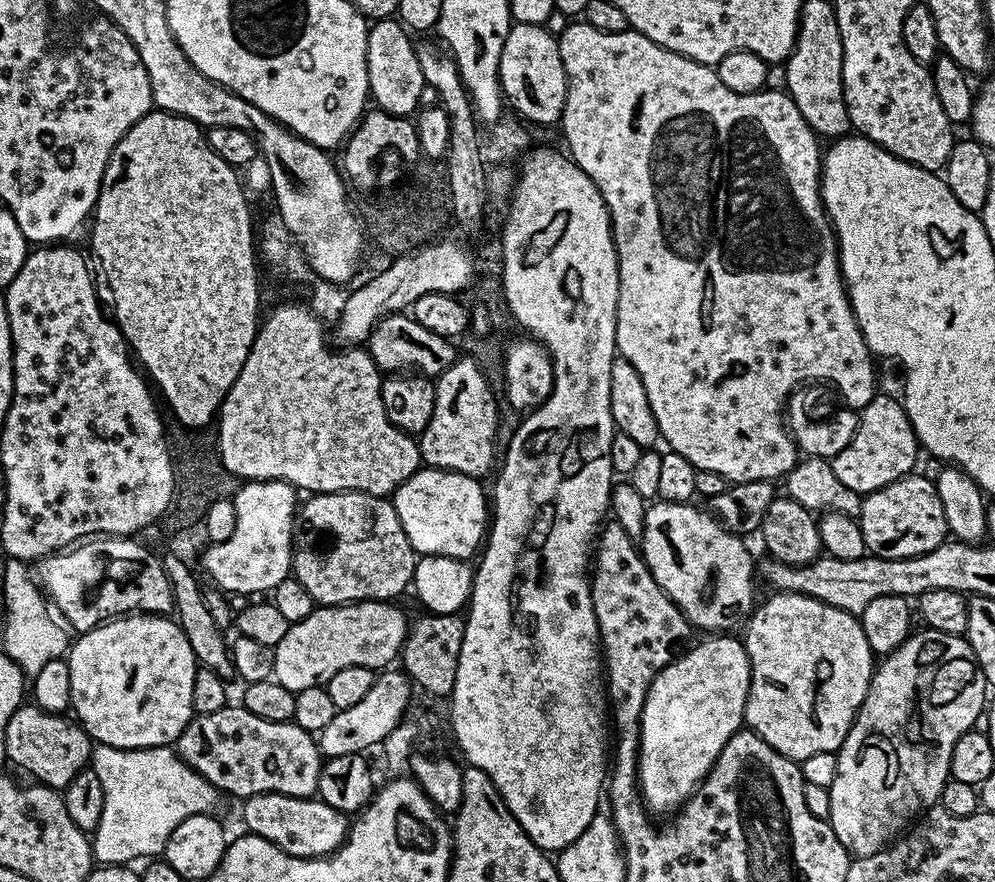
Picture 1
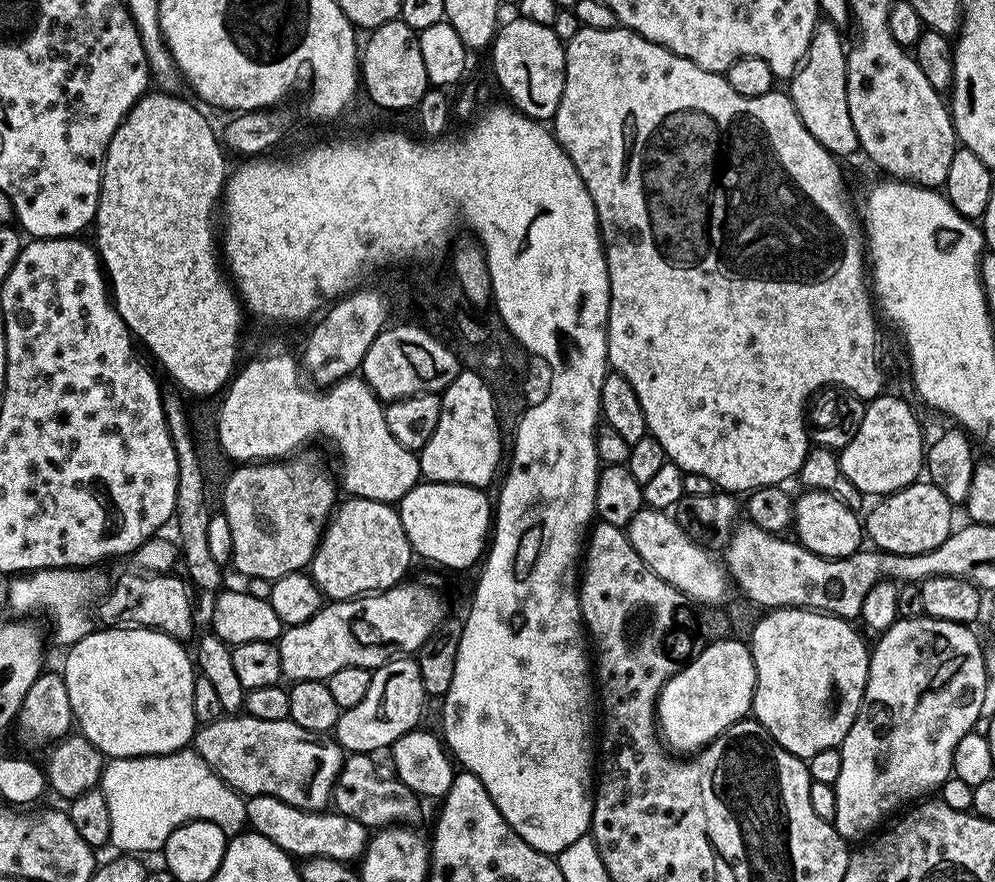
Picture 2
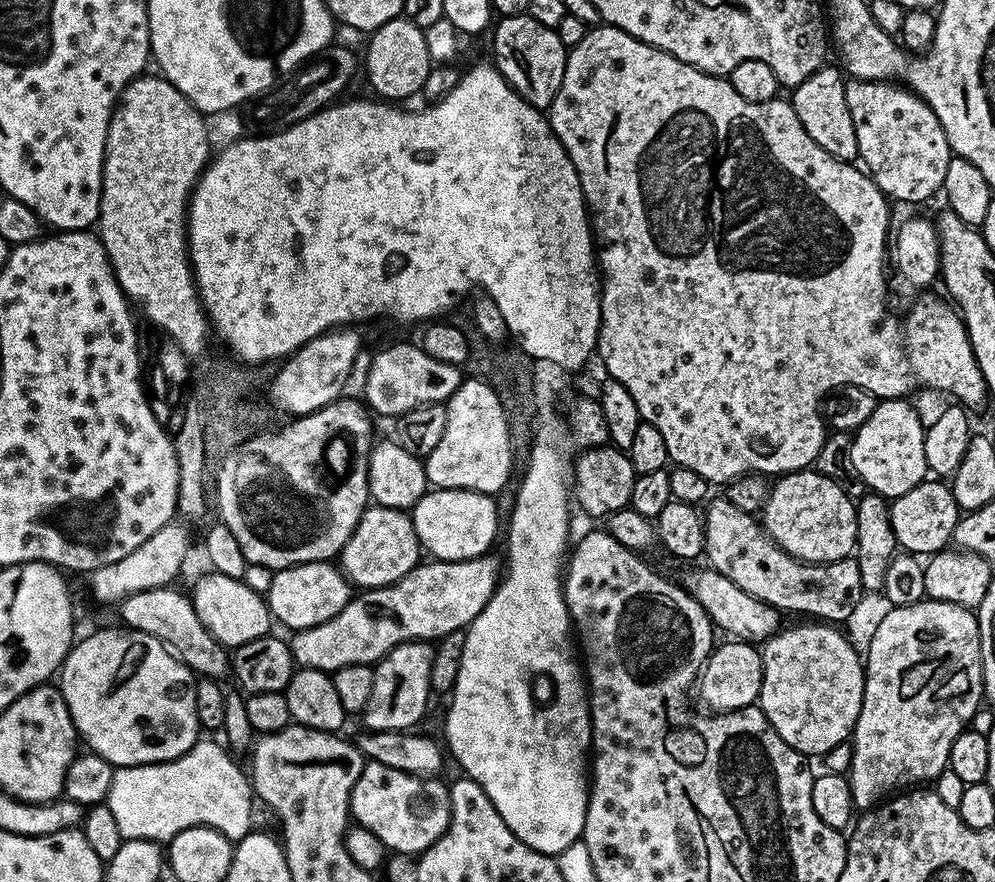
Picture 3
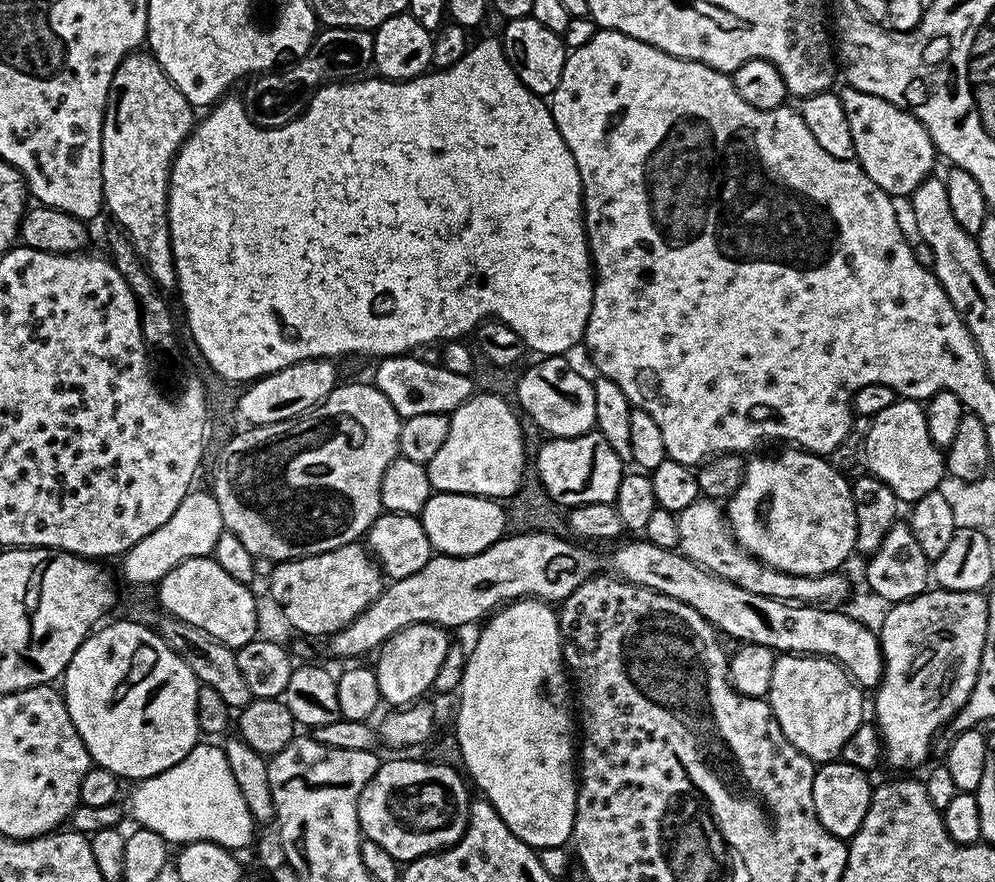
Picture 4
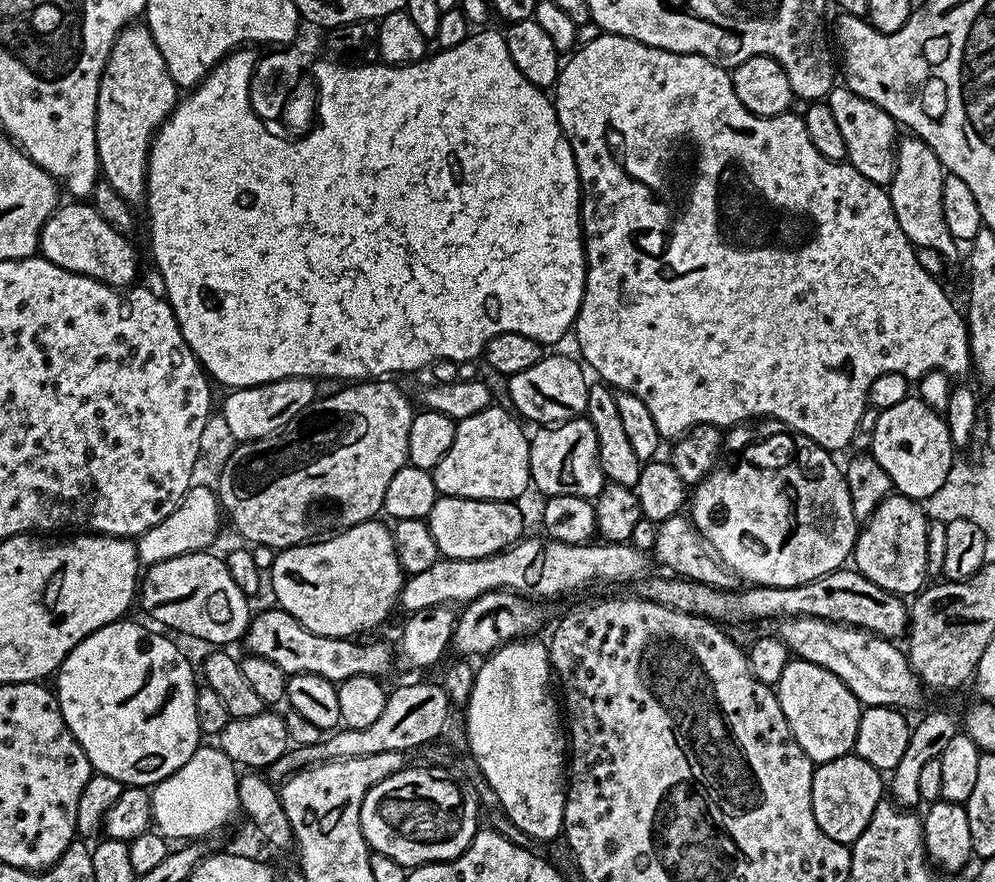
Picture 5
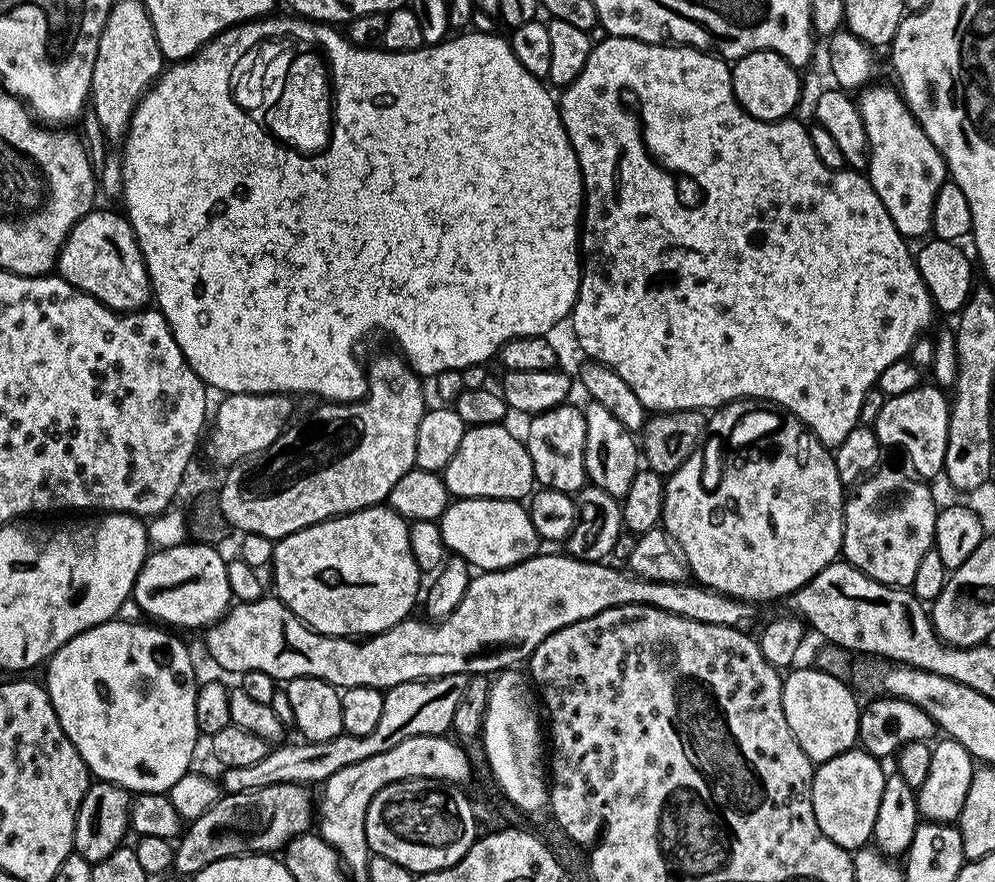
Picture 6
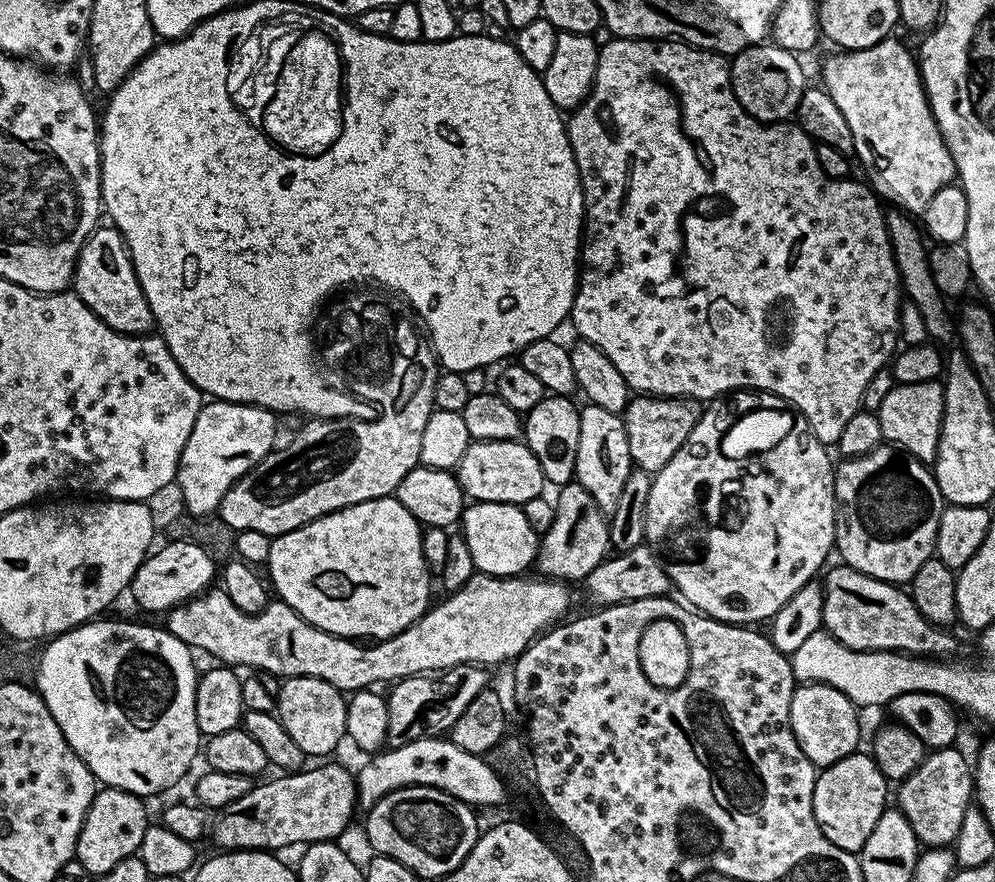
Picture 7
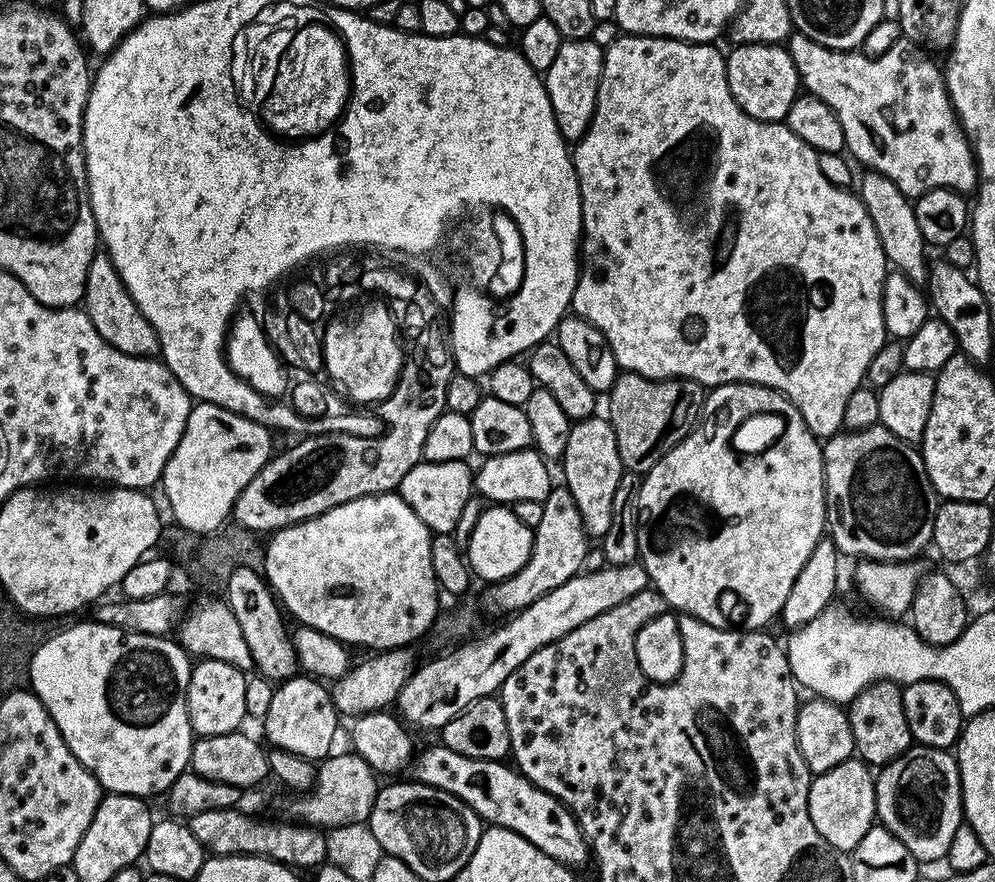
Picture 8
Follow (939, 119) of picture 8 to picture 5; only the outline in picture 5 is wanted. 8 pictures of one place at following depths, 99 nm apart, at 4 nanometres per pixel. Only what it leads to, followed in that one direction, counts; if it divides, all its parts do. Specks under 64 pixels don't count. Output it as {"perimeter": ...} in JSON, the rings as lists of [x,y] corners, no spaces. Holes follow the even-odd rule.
{"perimeter":[[[905,136],[905,140],[903,137],[899,141],[896,150],[896,169],[892,181],[886,186],[888,197],[894,206],[894,214],[898,218],[898,226],[902,226],[902,234],[906,234],[906,238],[916,248],[933,248],[938,250],[941,256],[951,258],[958,248],[958,242],[950,234],[950,230],[946,230],[946,217],[942,215],[942,182],[946,170],[940,165],[940,159],[934,154],[934,150],[930,150],[930,146],[922,142],[919,136]]]}

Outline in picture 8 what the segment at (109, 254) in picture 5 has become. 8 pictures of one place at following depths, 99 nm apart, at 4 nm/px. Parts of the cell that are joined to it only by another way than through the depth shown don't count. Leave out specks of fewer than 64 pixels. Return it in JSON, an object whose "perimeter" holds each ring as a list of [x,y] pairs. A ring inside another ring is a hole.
{"perimeter":[[[100,250],[90,262],[90,270],[86,274],[86,290],[82,301],[82,311],[88,315],[90,322],[94,322],[94,330],[102,334],[114,350],[122,350],[122,354],[131,356],[147,356],[156,358],[160,356],[160,339],[150,326],[146,314],[138,310],[138,302],[130,298],[114,262],[108,256],[108,253]]]}

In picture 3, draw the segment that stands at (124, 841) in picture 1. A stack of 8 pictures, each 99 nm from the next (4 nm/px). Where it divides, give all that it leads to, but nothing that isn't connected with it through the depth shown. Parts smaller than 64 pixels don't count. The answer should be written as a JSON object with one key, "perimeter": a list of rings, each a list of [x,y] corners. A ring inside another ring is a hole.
{"perimeter":[[[200,738],[192,745],[190,750],[186,750],[186,754],[182,754],[173,760],[167,760],[161,764],[139,764],[136,768],[122,768],[117,767],[112,774],[112,785],[108,791],[108,799],[106,801],[108,808],[114,814],[114,822],[118,822],[118,830],[124,836],[125,840],[154,840],[157,842],[167,842],[172,837],[177,836],[182,830],[187,828],[213,828],[218,830],[233,842],[241,840],[243,836],[247,836],[249,832],[253,831],[254,824],[252,824],[252,800],[254,801],[254,793],[250,783],[250,776],[247,771],[244,772],[231,760],[229,749],[223,743],[215,744],[215,739]]]}

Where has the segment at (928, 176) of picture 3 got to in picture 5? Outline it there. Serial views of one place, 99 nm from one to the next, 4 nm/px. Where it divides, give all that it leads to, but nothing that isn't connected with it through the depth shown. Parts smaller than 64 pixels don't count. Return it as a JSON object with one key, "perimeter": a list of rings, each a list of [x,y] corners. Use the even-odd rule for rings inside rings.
{"perimeter":[[[834,86],[828,92],[826,103],[834,114],[838,130],[846,141],[846,160],[858,174],[870,178],[870,182],[887,186],[892,181],[896,169],[896,150],[898,147],[898,125],[896,120],[886,114],[874,102],[854,94],[847,86]]]}

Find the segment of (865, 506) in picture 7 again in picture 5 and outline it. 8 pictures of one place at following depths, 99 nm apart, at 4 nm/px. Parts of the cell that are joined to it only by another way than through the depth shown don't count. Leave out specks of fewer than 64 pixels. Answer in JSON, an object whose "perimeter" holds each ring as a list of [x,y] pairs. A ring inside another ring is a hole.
{"perimeter":[[[899,494],[888,496],[877,506],[874,514],[863,521],[856,533],[856,546],[851,554],[855,571],[861,572],[870,582],[882,586],[882,590],[893,592],[895,596],[915,597],[929,579],[926,562],[929,523],[925,509],[917,501]]]}

